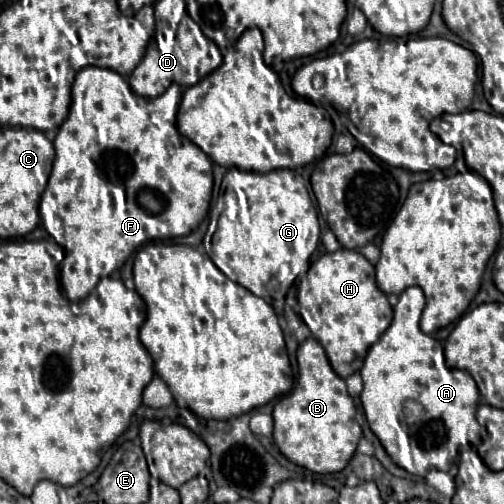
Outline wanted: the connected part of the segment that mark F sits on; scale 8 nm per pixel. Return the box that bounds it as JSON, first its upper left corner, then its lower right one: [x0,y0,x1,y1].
[39,65,213,301]

